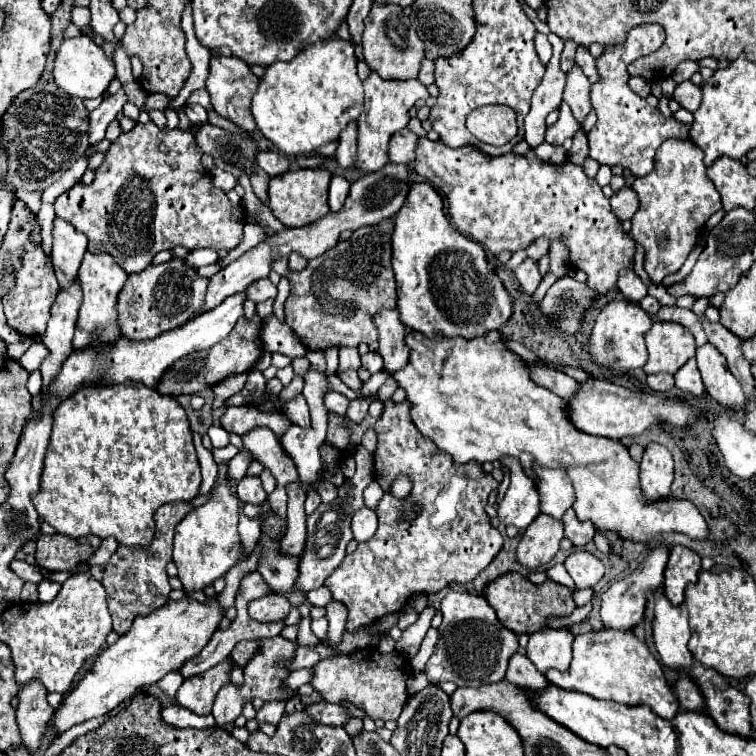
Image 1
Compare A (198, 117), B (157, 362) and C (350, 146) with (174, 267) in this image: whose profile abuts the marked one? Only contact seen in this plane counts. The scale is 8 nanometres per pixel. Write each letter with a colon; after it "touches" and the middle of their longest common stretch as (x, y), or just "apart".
A: apart
B: touches (153, 337)
C: apart

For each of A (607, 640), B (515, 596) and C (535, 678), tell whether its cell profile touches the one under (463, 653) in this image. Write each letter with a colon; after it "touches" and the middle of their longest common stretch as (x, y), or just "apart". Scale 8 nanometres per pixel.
A: apart
B: touches (497, 617)
C: touches (507, 664)

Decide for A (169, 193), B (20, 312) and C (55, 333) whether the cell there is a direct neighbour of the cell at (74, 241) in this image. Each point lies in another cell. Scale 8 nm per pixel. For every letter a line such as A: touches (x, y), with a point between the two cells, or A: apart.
A: touches (75, 229)
B: touches (54, 273)
C: touches (70, 285)

